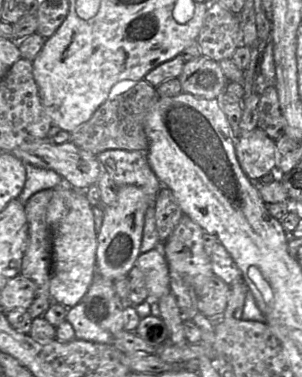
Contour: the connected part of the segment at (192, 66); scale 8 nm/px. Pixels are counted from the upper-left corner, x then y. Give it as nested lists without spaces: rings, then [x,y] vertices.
[[[205,56],[184,63],[179,76],[182,91],[204,99],[217,99],[228,80],[218,62]]]

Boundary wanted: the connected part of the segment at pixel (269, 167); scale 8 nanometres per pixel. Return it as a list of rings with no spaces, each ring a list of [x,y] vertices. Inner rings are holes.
[[[259,127],[241,132],[236,140],[239,164],[250,180],[258,180],[276,169],[276,143]]]

